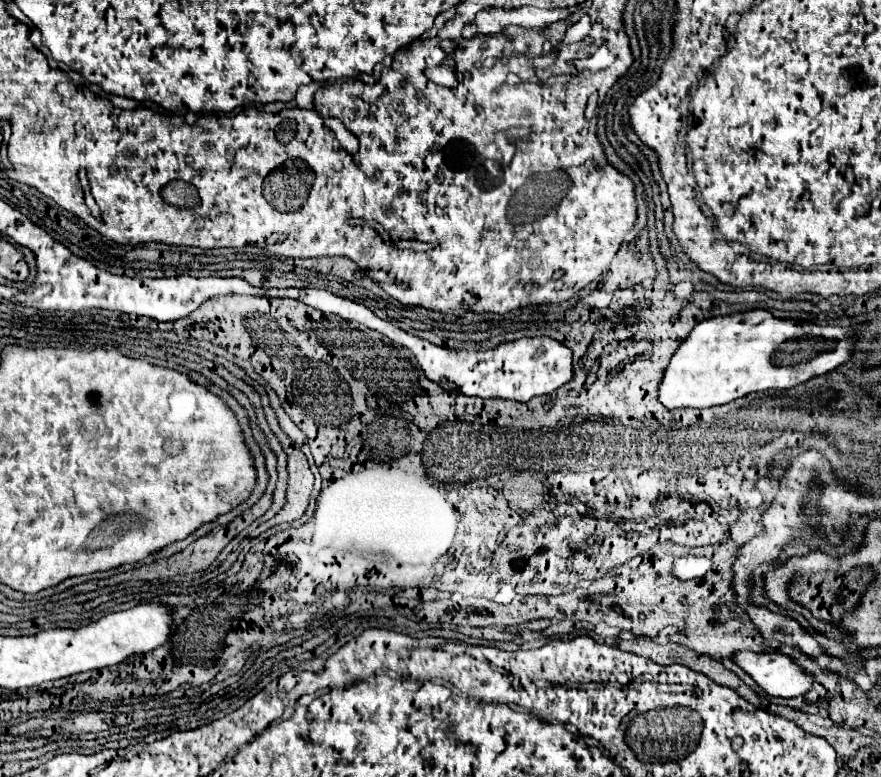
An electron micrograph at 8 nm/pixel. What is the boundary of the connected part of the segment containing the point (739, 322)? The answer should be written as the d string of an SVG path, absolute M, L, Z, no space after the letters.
M768 310L706 318L694 326L674 352L658 386L658 402L666 410L702 410L732 402L750 392L794 388L850 360L852 348L858 342L850 332L852 330L840 330L840 326L780 320Z

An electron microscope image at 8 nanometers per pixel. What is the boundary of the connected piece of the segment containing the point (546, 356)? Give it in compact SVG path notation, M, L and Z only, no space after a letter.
M340 296L340 316L344 320L354 320L370 330L376 330L396 344L404 346L416 356L418 364L422 366L424 374L444 386L444 382L452 384L456 390L460 390L466 396L480 396L480 398L502 398L502 400L516 400L516 402L528 402L534 396L552 394L560 386L572 380L572 350L564 344L552 340L552 338L522 338L514 342L504 342L496 346L494 350L448 350L434 346L418 336L406 334L404 330L392 326L386 320L380 320L376 314L372 314L366 306L356 304L352 300L346 300Z

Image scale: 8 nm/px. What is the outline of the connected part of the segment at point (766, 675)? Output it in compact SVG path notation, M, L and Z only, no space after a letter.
M738 650L730 654L730 660L750 674L768 696L792 698L812 688L812 676L806 674L790 656L778 652Z

